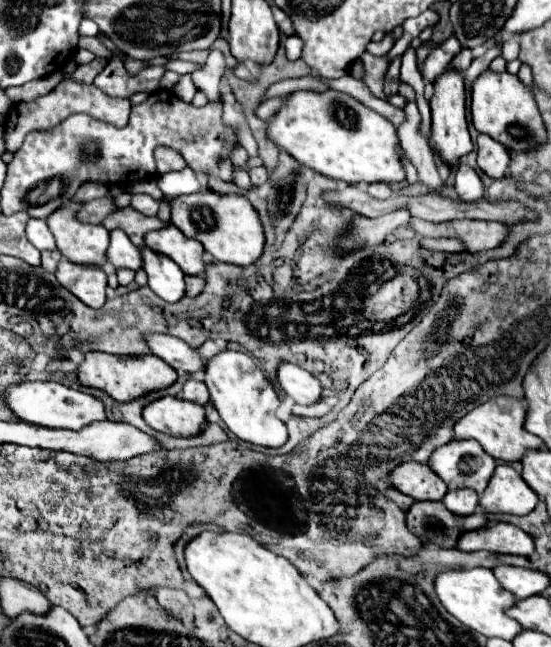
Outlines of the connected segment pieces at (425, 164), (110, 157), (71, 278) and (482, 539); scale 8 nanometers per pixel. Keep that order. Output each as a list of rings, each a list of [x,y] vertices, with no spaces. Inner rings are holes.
[[[409,102],[403,110],[405,110],[405,120],[397,128],[401,148],[407,156],[407,160],[417,168],[421,182],[427,184],[431,190],[439,190],[443,182],[439,178],[435,160],[433,160],[433,150],[431,150],[429,138],[427,138],[427,134],[421,132],[421,114],[417,110],[417,104]]]
[[[111,58],[103,72],[95,76],[95,84],[105,94],[123,98],[129,98],[135,92],[153,94],[131,108],[131,118],[125,128],[99,122],[89,114],[73,114],[51,130],[29,132],[23,146],[13,154],[13,160],[7,166],[7,178],[1,190],[3,214],[9,216],[25,210],[31,218],[47,218],[73,198],[85,182],[119,186],[139,178],[153,178],[157,174],[153,162],[153,150],[157,146],[171,146],[177,150],[197,174],[215,172],[219,160],[229,158],[237,146],[235,128],[223,122],[223,100],[219,98],[203,108],[191,106],[179,100],[171,90],[157,90],[163,74],[163,66],[147,66],[137,74],[127,74],[125,66],[117,58]]]
[[[63,258],[57,266],[57,282],[67,288],[73,296],[77,296],[89,308],[101,308],[105,304],[105,288],[107,274],[101,268],[83,268],[79,264],[71,264]]]
[[[495,522],[479,530],[463,532],[463,536],[459,536],[457,540],[457,548],[461,552],[489,550],[497,554],[517,554],[517,556],[531,556],[535,550],[533,538],[529,534],[505,522]]]

